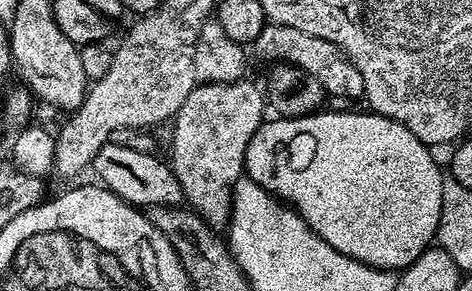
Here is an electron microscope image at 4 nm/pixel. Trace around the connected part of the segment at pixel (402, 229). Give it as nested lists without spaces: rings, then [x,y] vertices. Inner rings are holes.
[[[321,109],[315,115],[303,115],[297,119],[272,117],[261,123],[258,130],[250,137],[250,145],[246,149],[244,170],[247,178],[262,185],[262,189],[266,189],[269,195],[283,201],[296,214],[301,215],[306,221],[306,225],[310,225],[310,229],[314,229],[314,233],[318,233],[318,237],[322,237],[322,241],[326,241],[334,249],[338,249],[338,253],[351,259],[357,259],[359,263],[376,267],[380,271],[399,273],[405,267],[410,266],[421,253],[433,246],[442,213],[442,181],[444,180],[442,170],[440,171],[439,165],[436,164],[435,157],[428,152],[431,150],[425,149],[425,143],[416,139],[414,133],[410,133],[410,129],[406,129],[406,125],[402,125],[396,119],[387,119],[385,115],[377,115],[368,109],[363,109],[364,111],[328,110]]]

